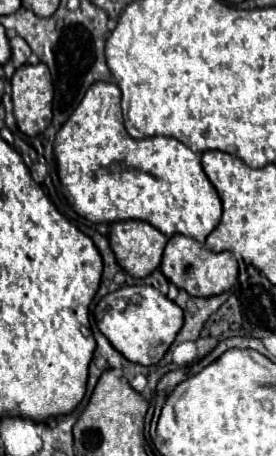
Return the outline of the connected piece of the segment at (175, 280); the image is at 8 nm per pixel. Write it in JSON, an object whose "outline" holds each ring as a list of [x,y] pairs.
{"outline":[[[174,234],[168,240],[164,256],[162,256],[160,270],[172,284],[186,290],[190,296],[216,296],[216,294],[222,294],[222,292],[230,290],[232,284],[238,278],[238,262],[230,252],[218,252],[218,254],[210,252],[198,240],[182,236],[182,234]]]}

